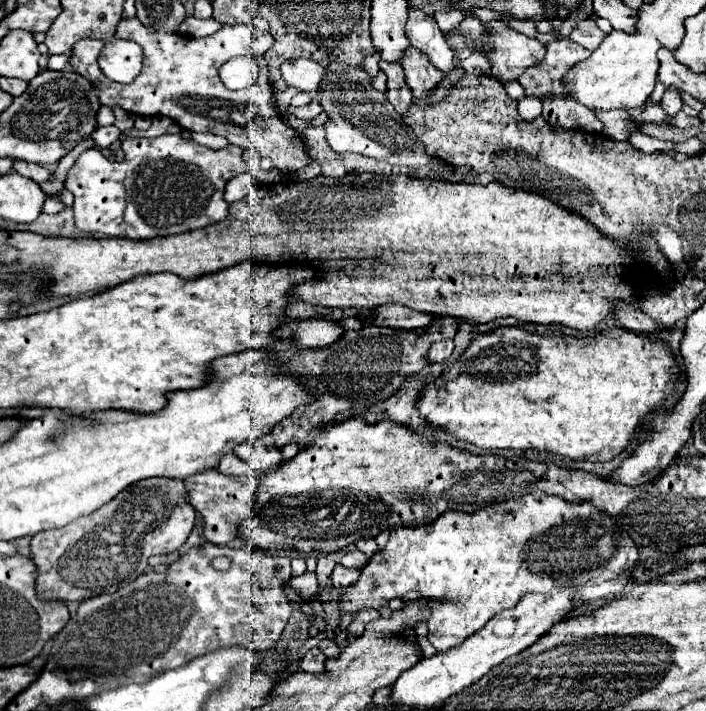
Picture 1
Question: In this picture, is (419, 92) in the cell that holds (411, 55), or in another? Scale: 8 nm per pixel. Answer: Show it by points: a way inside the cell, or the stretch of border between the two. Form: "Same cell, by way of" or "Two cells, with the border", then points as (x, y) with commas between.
Same cell, by way of (417, 83)

